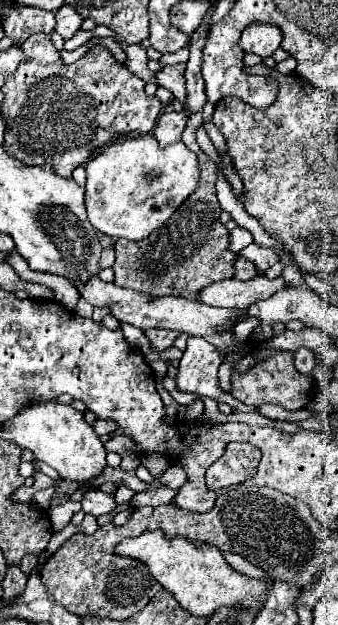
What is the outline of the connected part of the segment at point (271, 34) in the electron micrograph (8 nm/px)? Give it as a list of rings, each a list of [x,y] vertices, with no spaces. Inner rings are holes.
[[[254,22],[252,26],[246,26],[240,38],[240,46],[244,52],[254,52],[258,56],[272,56],[276,48],[280,48],[282,32],[274,24],[266,22]]]

